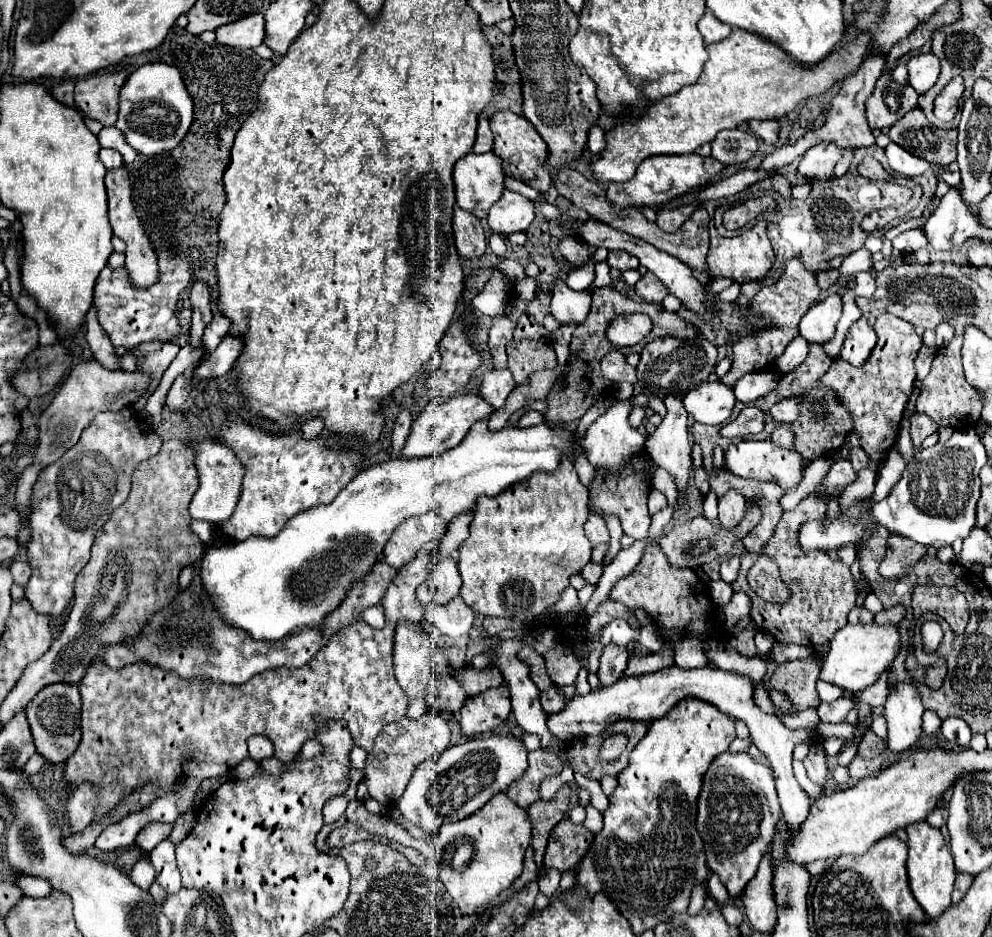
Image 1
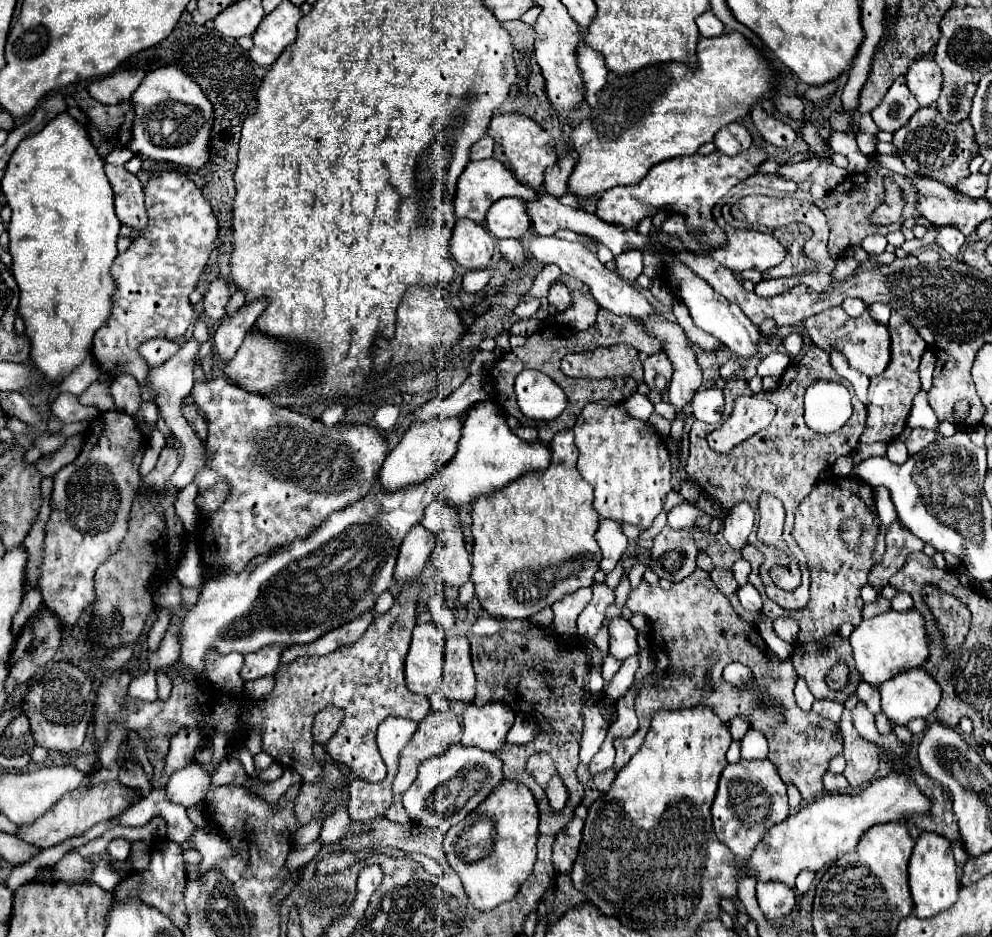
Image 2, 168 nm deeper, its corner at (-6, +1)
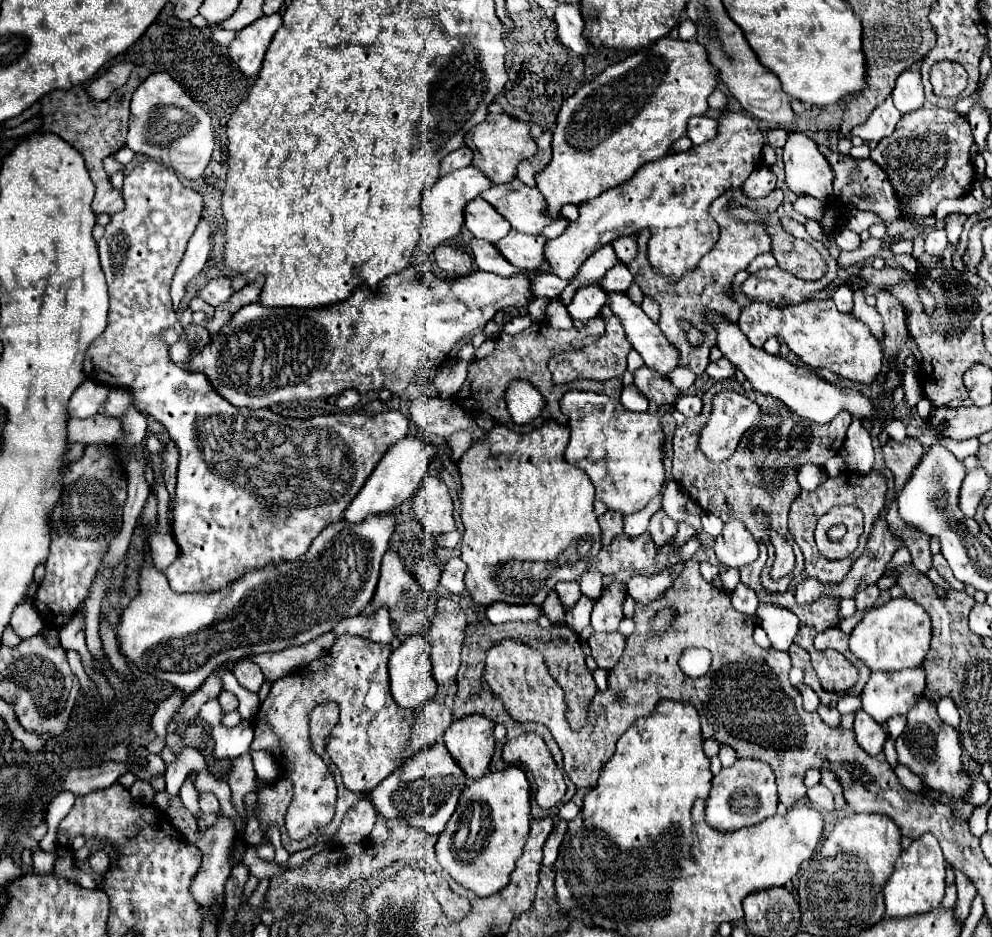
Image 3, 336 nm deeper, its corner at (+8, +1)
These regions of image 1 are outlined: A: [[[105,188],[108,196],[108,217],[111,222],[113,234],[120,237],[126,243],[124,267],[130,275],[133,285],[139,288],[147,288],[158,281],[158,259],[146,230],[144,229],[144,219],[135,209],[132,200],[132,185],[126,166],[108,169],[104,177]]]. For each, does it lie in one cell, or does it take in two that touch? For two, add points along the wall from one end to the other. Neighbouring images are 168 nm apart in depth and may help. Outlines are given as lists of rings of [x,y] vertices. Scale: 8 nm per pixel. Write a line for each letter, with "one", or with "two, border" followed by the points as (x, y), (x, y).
A: one

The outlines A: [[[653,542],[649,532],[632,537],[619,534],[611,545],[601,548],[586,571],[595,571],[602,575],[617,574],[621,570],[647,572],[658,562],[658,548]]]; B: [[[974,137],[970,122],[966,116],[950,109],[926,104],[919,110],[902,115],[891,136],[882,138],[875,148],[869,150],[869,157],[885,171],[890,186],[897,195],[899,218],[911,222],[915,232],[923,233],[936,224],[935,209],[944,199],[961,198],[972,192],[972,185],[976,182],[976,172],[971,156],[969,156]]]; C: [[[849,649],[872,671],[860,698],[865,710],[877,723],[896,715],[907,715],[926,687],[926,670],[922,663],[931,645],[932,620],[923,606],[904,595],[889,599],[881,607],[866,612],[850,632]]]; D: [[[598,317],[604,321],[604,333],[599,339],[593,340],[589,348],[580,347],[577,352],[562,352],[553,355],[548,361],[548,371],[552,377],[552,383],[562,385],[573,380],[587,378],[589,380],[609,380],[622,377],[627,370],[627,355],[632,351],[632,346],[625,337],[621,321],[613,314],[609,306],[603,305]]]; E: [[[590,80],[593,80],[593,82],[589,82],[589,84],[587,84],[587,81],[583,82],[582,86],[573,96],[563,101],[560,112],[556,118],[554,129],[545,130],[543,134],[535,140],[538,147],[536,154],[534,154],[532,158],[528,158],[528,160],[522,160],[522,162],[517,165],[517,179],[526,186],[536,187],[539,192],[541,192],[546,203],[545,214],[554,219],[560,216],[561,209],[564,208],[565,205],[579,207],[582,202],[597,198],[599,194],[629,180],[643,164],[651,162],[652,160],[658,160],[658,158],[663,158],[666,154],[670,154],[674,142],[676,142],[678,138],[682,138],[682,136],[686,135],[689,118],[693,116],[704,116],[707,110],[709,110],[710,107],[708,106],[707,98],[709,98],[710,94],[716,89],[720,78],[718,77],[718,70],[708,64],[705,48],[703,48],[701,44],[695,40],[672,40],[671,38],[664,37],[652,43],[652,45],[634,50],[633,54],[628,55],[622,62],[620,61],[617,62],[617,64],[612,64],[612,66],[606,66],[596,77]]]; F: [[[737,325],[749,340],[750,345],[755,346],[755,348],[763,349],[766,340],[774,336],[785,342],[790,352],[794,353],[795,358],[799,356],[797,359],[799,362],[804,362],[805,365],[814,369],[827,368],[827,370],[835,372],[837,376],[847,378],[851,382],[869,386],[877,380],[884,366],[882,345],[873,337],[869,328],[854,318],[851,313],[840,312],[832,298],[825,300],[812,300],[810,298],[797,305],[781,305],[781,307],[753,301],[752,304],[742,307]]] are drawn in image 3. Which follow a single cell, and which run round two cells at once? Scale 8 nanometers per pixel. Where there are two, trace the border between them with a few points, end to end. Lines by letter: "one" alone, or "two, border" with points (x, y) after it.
A: one
B: one
C: two, border (922, 665), (896, 671), (877, 670), (872, 672)
D: one
E: two, border (551, 130), (551, 156), (549, 161), (534, 175), (536, 186)
F: one

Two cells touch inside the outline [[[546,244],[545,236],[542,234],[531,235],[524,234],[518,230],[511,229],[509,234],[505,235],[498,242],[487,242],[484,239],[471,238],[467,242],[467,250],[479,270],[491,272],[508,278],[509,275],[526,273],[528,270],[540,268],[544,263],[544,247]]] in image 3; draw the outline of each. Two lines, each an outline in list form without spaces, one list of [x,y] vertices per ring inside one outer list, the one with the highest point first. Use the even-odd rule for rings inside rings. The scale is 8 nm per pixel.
[[[511,229],[509,234],[494,242],[494,249],[497,249],[510,265],[528,271],[543,265],[545,244],[546,239],[542,234],[524,234]]]
[[[473,237],[467,242],[466,248],[481,271],[491,272],[505,278],[508,278],[509,275],[527,272],[523,269],[517,269],[515,266],[510,265],[509,262],[506,262],[505,258],[498,253],[498,250],[494,249],[494,244],[484,239]]]

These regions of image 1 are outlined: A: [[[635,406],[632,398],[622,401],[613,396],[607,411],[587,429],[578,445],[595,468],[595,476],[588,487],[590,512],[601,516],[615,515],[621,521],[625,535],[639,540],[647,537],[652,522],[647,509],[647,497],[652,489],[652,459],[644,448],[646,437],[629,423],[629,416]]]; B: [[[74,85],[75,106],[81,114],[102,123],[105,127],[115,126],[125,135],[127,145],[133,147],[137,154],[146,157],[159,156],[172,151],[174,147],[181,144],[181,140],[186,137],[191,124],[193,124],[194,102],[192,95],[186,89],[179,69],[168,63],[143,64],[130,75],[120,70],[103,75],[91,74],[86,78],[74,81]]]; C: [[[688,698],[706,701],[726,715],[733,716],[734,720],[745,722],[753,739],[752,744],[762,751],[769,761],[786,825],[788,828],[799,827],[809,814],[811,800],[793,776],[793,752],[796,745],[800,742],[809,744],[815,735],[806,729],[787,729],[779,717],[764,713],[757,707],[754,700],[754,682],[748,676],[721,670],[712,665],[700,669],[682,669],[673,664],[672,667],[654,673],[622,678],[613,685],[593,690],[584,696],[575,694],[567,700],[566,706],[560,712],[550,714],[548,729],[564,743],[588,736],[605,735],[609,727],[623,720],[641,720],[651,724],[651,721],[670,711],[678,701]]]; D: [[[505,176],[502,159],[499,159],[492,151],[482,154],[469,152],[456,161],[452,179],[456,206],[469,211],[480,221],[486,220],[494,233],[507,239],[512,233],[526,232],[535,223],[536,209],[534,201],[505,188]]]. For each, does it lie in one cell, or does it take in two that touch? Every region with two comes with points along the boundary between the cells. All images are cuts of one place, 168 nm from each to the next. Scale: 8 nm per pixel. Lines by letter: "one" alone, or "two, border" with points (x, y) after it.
A: two, border (644, 448), (638, 450), (625, 464), (614, 471), (603, 467), (595, 468)
B: two, border (129, 75), (119, 89), (118, 112), (115, 125)
C: one
D: two, border (505, 188), (491, 205), (485, 217), (486, 219)

